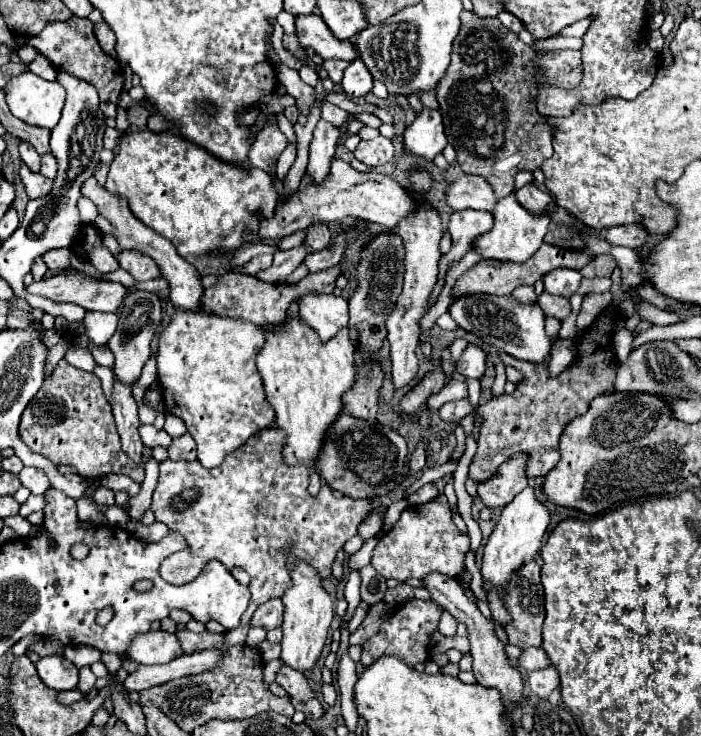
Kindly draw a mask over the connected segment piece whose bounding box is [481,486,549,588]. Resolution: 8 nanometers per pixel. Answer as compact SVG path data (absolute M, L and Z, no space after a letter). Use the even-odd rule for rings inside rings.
M527 486L513 498L513 502L509 502L501 510L501 514L493 526L493 532L491 532L491 536L485 544L485 552L483 552L483 564L481 564L483 580L489 580L497 588L505 588L511 574L525 560L533 560L535 554L541 550L547 526L549 526L549 508L539 500L537 492L531 486Z

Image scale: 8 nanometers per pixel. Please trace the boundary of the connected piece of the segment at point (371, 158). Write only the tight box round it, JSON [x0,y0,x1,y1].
[353,136,395,166]

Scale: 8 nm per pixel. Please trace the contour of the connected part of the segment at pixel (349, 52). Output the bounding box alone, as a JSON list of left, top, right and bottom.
[295,14,357,60]

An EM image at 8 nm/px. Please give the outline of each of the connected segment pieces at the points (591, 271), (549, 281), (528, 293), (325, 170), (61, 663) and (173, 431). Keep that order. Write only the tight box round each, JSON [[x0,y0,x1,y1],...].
[[581,256,617,278],[543,268,581,298],[513,286,537,304],[307,120,339,184],[37,656,79,690],[165,414,187,438]]

